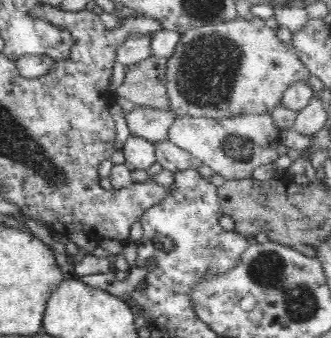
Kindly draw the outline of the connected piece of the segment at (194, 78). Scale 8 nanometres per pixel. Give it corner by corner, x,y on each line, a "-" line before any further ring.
237,17
234,20
219,22
218,24
197,26
181,34
173,55
167,59
165,85
167,87
170,107
177,116
212,117
213,120
217,120
217,117
224,119
225,117
237,116
239,113
265,113
273,111
277,103
282,100
283,94
288,89
288,86
292,85
293,81
307,81
307,79
309,79
309,73
310,71
299,59
295,48
287,46
287,44
279,40
277,36
275,36
275,30
265,25
265,20
254,17
251,21
246,21
243,18

